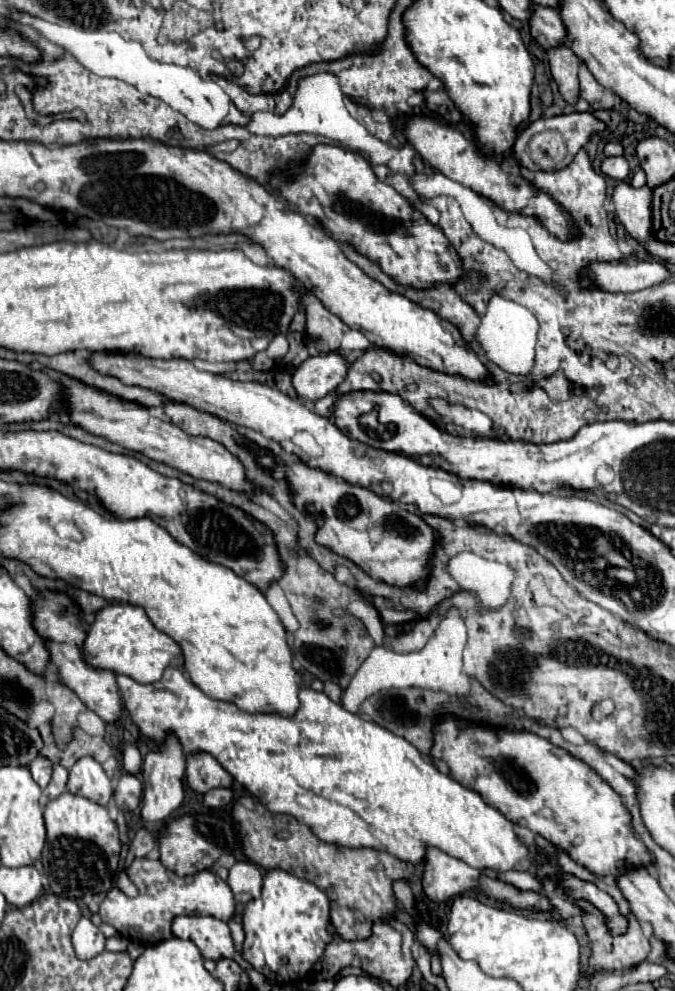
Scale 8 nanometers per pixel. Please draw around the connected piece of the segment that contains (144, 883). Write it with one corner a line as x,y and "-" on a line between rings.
135,859
127,867
127,875
139,889
137,897
127,897
121,889
111,889
99,907
99,915
105,923
113,925
123,937
137,941
141,945
155,945
159,941
171,939
171,923
181,915
211,915
229,921
235,911
235,899
229,885
219,879
213,871
203,869
195,875
179,877
167,871
159,859

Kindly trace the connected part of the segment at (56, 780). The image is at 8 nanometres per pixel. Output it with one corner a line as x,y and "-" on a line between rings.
53,765
53,777
51,777
51,783
45,789
43,803
59,797
65,791
65,785
67,785
67,769
61,767
61,765

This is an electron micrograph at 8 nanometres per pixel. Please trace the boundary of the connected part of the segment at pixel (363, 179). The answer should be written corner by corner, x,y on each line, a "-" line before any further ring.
339,145
313,147
307,165
297,167
295,177
279,199
297,207
303,215
313,215
331,233
333,239
351,243
361,255
379,263
379,267
401,285
427,289
427,285
457,281
463,273
455,251
437,225
431,225
405,197
391,185
379,181
369,161

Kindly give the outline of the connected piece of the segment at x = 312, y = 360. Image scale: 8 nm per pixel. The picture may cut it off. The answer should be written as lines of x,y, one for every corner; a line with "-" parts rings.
327,353
309,357
293,373
293,387
301,401
317,401
331,393
347,375
347,361
341,355

